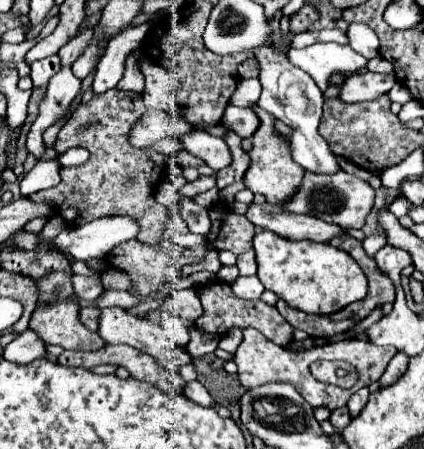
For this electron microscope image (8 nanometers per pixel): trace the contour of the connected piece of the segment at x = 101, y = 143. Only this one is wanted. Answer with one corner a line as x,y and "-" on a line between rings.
116,88
94,96
88,104
80,104
64,128
61,128
54,147
85,147
90,151
90,160
76,168
62,168
62,182
58,186
34,192
30,198
38,202
54,202
58,214
68,226
82,226
104,214
130,214
142,226
138,240
146,244
158,244
172,218
172,212
154,200
154,192
166,162
162,154
134,148
126,138
130,126
142,116
142,112
146,112
142,94
122,92

